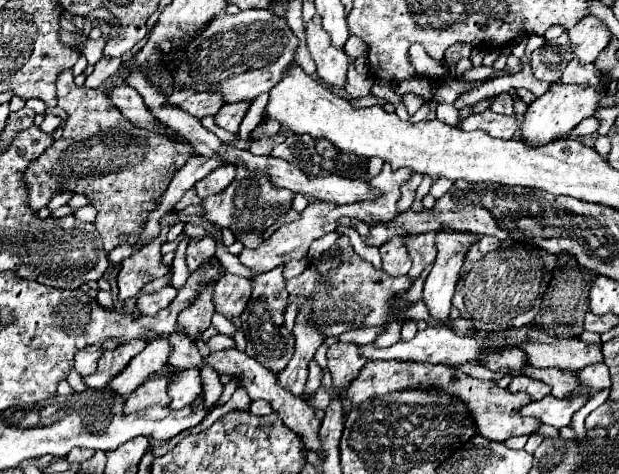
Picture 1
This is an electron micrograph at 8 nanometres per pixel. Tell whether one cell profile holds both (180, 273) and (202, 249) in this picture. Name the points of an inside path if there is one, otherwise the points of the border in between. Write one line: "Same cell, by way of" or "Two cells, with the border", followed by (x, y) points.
Two cells, with the border (191, 238), (188, 244), (188, 248), (186, 250), (186, 264), (188, 265), (188, 270), (190, 270), (191, 273)

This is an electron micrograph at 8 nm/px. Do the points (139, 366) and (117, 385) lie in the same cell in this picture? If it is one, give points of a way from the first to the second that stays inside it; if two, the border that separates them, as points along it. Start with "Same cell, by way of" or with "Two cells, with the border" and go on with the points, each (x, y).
Same cell, by way of (130, 379)

